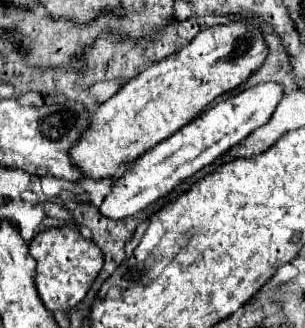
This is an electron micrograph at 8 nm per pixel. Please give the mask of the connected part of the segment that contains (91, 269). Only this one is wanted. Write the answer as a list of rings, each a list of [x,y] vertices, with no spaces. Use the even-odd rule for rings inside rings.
[[[58,227],[38,233],[30,243],[30,255],[36,259],[36,287],[48,311],[74,309],[90,291],[104,263],[100,247],[96,247],[94,241],[84,239],[74,227]]]

